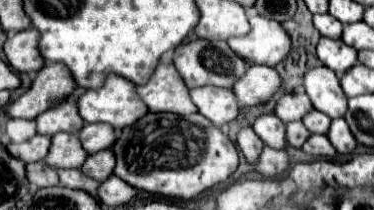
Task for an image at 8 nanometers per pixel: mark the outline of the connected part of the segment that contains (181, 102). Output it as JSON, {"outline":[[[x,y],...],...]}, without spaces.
{"outline":[[[159,63],[145,85],[137,85],[137,95],[149,107],[149,111],[189,115],[197,107],[189,99],[189,89],[177,77],[173,63]]]}

